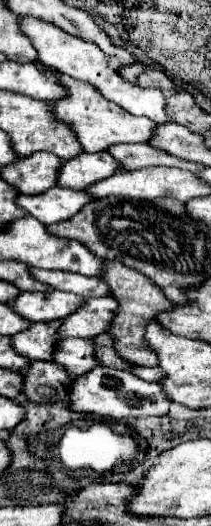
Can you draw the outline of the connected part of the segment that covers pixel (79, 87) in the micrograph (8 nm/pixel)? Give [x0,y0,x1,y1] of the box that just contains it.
[34,60,154,152]

